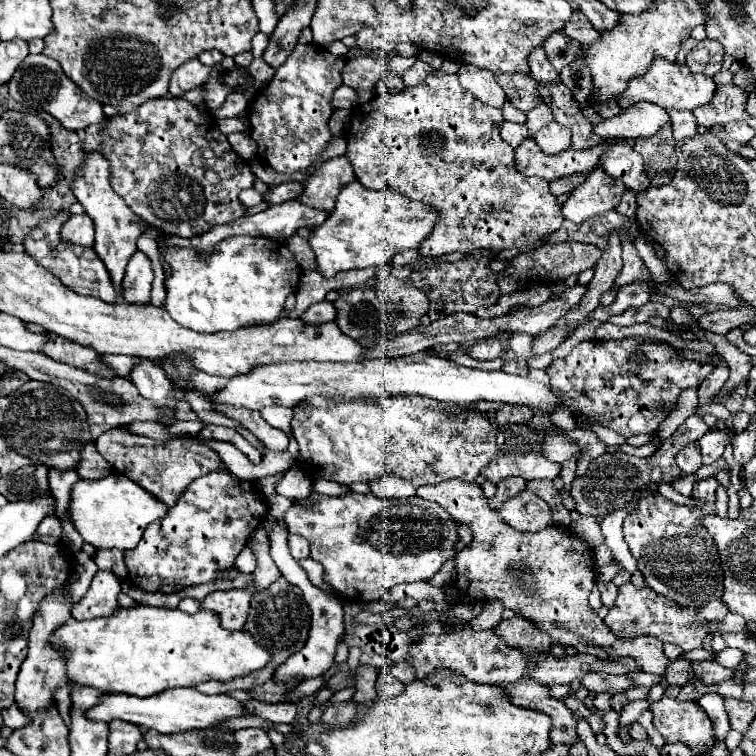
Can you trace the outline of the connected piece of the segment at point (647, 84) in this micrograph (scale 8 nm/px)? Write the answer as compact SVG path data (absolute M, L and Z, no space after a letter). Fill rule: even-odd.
M658 56L658 58L652 60L652 66L648 68L646 74L636 76L628 84L628 88L620 94L618 102L620 102L620 106L630 106L630 104L646 100L646 102L658 104L658 106L662 106L666 110L670 110L670 108L676 108L676 110L694 110L696 106L708 104L712 100L712 96L714 96L714 90L716 90L716 86L712 82L712 78L708 78L704 74L692 74L688 70L688 66L684 66L684 64L672 64L672 62L668 62L668 60L664 60L664 58Z

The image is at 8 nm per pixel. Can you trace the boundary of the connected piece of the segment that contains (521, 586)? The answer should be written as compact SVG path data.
M446 480L442 484L430 484L418 488L420 498L438 502L456 524L464 524L472 530L472 542L456 556L456 598L444 588L435 588L426 582L400 583L390 589L394 602L410 597L416 600L432 600L438 620L444 624L444 632L464 628L466 622L448 618L448 610L466 602L498 599L504 608L514 610L520 618L536 624L538 630L550 636L552 644L572 646L582 654L602 658L634 658L642 664L644 672L664 674L670 660L662 652L662 640L652 636L640 636L634 640L616 638L598 614L590 608L588 596L594 588L594 564L590 560L590 546L576 536L572 538L568 528L544 528L540 532L518 532L498 520L496 510L488 506L482 488L474 482Z

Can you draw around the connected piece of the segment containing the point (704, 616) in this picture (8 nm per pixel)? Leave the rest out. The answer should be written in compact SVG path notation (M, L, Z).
M710 602L706 604L706 608L700 608L700 612L696 612L696 618L704 620L704 622L712 622L712 620L724 620L724 616L728 614L726 604L718 602Z

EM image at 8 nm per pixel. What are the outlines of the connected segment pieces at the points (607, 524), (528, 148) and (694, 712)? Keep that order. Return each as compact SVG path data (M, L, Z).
M630 504L630 508L626 508L626 512L612 512L608 518L604 518L600 522L602 526L602 534L604 534L604 544L614 552L614 558L622 564L624 570L628 570L630 574L634 574L638 570L636 560L632 558L630 550L624 544L624 536L622 536L622 522L626 518L626 514L630 514L630 510L634 508L634 504Z
M528 138L516 148L516 166L518 166L518 172L522 172L524 176L540 176L548 182L576 172L586 174L600 164L600 156L612 142L614 140L608 140L606 144L602 142L588 150L568 148L552 156L552 154L544 154L538 148L538 144L534 144L534 140Z
M668 686L664 698L650 704L650 712L654 714L654 728L664 736L668 744L684 742L696 754L708 752L716 742L714 726L700 704L678 702L678 692L680 688Z

